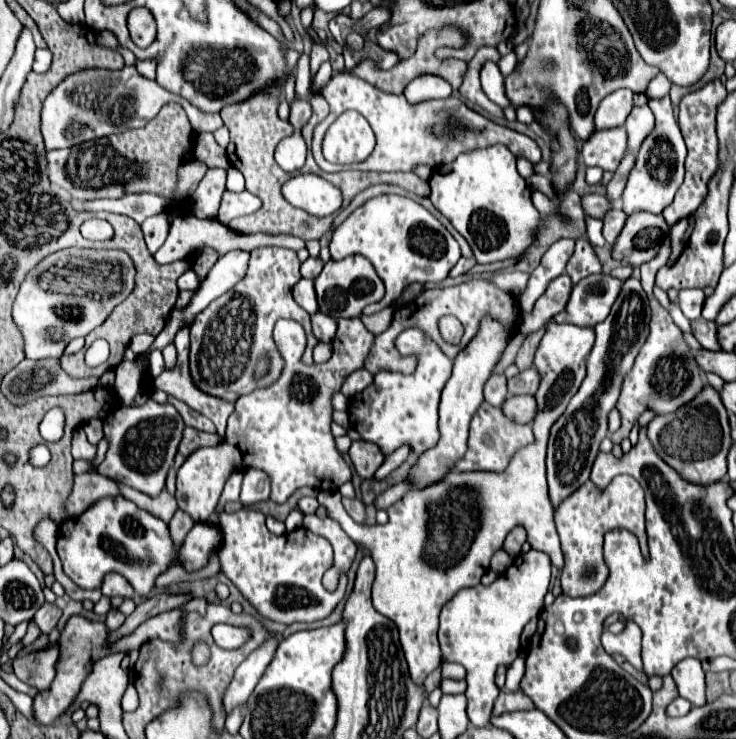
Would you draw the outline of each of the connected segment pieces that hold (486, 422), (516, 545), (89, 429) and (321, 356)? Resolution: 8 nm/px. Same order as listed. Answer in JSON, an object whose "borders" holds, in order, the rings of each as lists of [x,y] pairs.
{"borders":[[[[482,403],[478,407],[478,413],[474,413],[470,423],[470,439],[468,439],[468,451],[466,457],[456,463],[454,469],[458,471],[504,471],[514,457],[514,453],[526,445],[534,443],[532,425],[520,425],[514,423],[504,415],[500,407],[492,407],[490,403]]],[[[514,527],[514,529],[508,533],[506,541],[504,541],[504,549],[506,549],[512,557],[516,557],[516,555],[520,553],[524,541],[526,541],[526,529],[524,529],[524,527]]],[[[96,421],[86,423],[86,425],[84,425],[84,429],[86,429],[88,441],[90,441],[92,445],[98,445],[98,441],[104,437],[104,433],[102,433],[102,425],[100,425],[100,423],[96,423]]],[[[319,342],[313,349],[314,363],[324,363],[332,357],[332,344]]]]}

